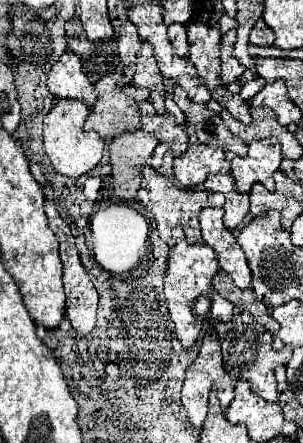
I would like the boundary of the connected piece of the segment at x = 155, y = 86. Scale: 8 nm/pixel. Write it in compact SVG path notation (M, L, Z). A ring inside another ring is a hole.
M142 44L138 52L138 64L136 64L136 74L132 78L132 86L136 88L148 88L150 90L150 102L154 104L158 114L164 114L165 87L164 80L156 66L152 46Z

